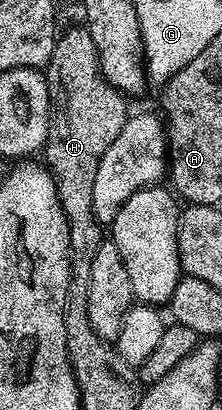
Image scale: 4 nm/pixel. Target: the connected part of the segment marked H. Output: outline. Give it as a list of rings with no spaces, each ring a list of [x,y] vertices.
[[[82,24],[70,26],[63,34],[61,31],[57,35],[54,51],[44,67],[44,73],[50,93],[50,127],[44,147],[44,162],[54,178],[62,211],[70,223],[70,262],[90,262],[90,254],[96,254],[104,241],[103,223],[96,220],[96,212],[92,208],[92,188],[96,184],[100,160],[104,152],[108,152],[108,144],[120,136],[120,128],[126,123],[127,99],[103,76],[96,44],[92,44],[92,36]]]

